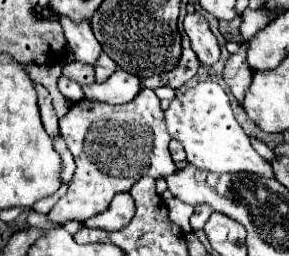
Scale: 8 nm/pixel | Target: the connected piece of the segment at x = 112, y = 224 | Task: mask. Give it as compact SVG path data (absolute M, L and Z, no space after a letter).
M129 192L118 193L110 206L101 215L85 221L85 227L101 227L107 231L117 231L125 227L135 214L135 204Z

